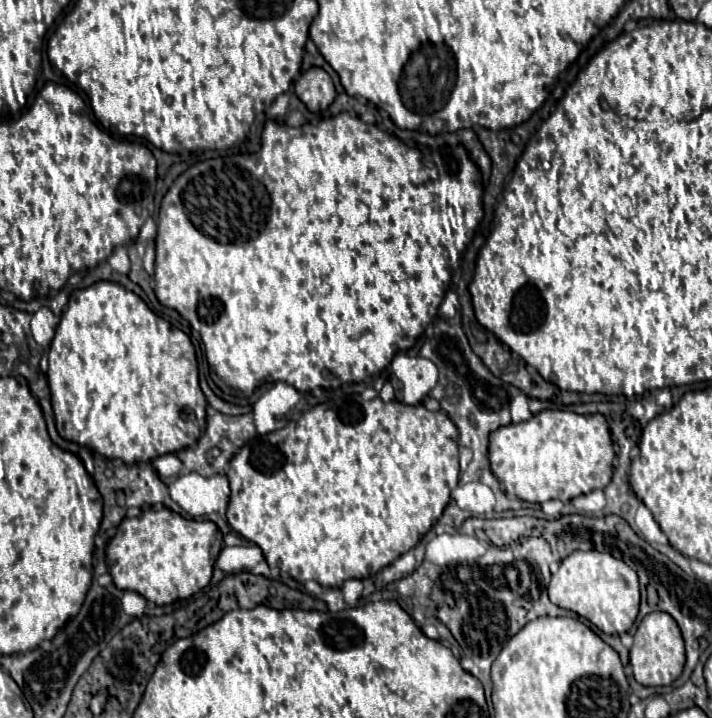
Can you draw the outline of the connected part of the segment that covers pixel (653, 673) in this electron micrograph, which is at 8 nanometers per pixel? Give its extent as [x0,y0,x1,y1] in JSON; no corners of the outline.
[631,612,685,686]

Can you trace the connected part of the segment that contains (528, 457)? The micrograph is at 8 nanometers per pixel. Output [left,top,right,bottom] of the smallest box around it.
[489,410,615,504]

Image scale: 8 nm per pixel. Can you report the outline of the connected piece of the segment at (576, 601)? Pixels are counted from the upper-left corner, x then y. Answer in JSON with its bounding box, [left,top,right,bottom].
[549,550,639,634]

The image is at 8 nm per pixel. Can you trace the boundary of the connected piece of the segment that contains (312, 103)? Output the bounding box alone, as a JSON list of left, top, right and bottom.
[295,68,335,112]

